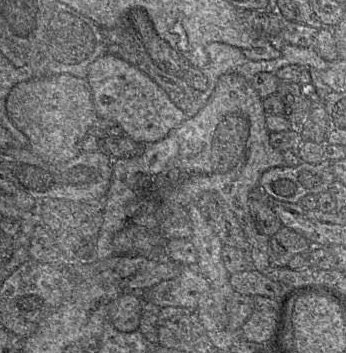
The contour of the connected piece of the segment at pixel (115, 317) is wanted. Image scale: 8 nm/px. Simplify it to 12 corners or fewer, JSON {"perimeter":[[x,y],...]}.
{"perimeter":[[122,293],[108,319],[120,332],[138,329],[144,301]]}

